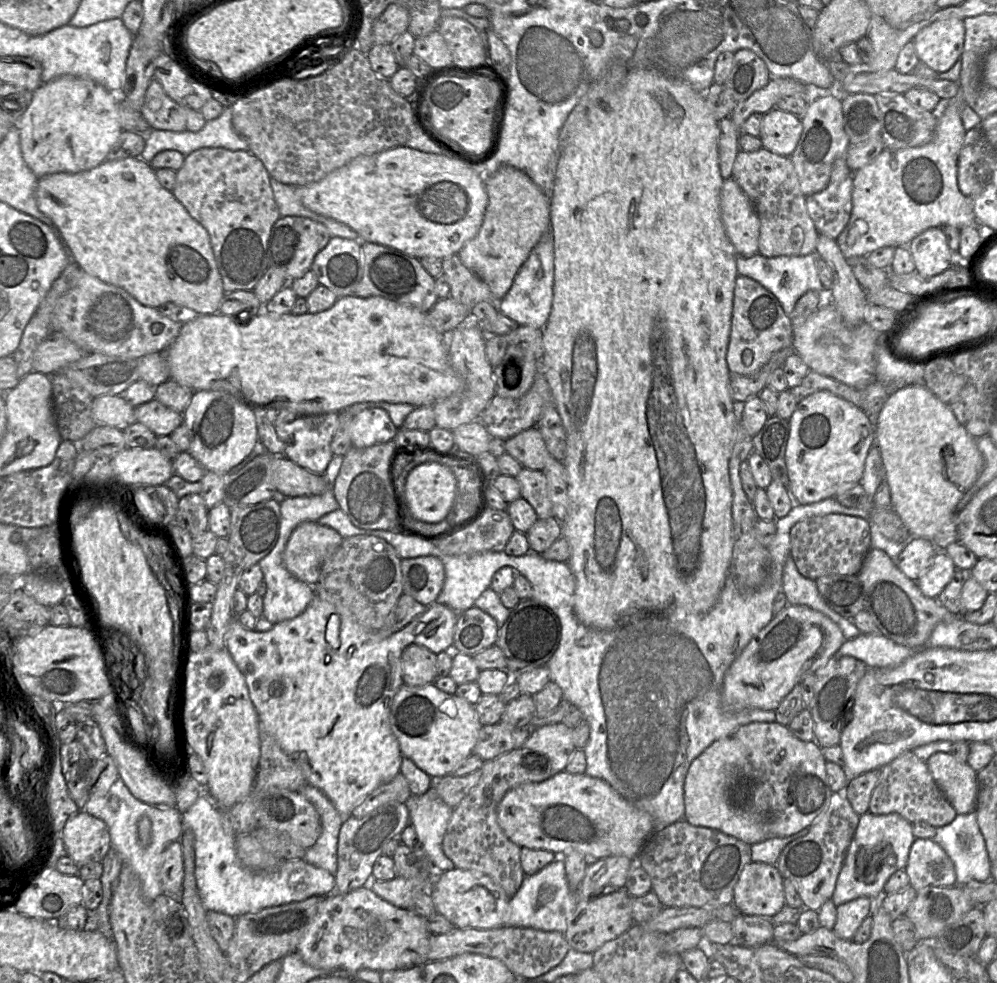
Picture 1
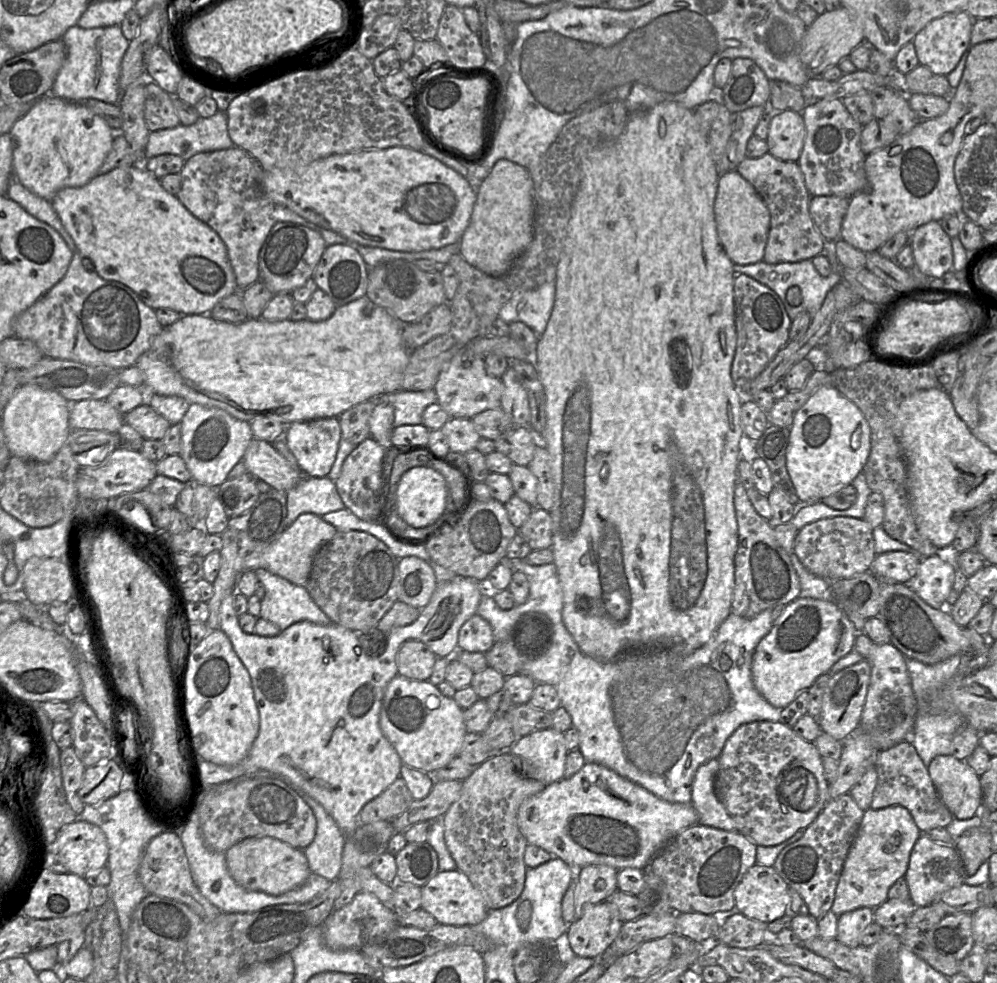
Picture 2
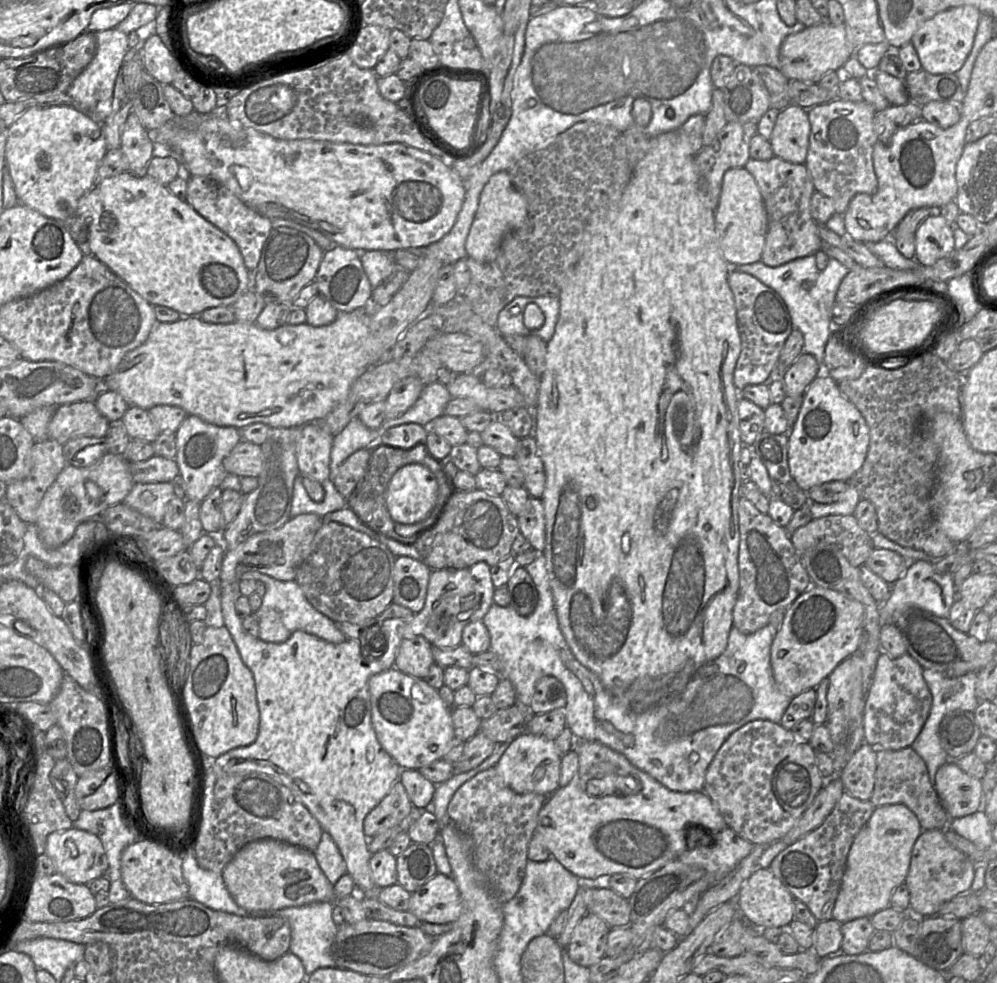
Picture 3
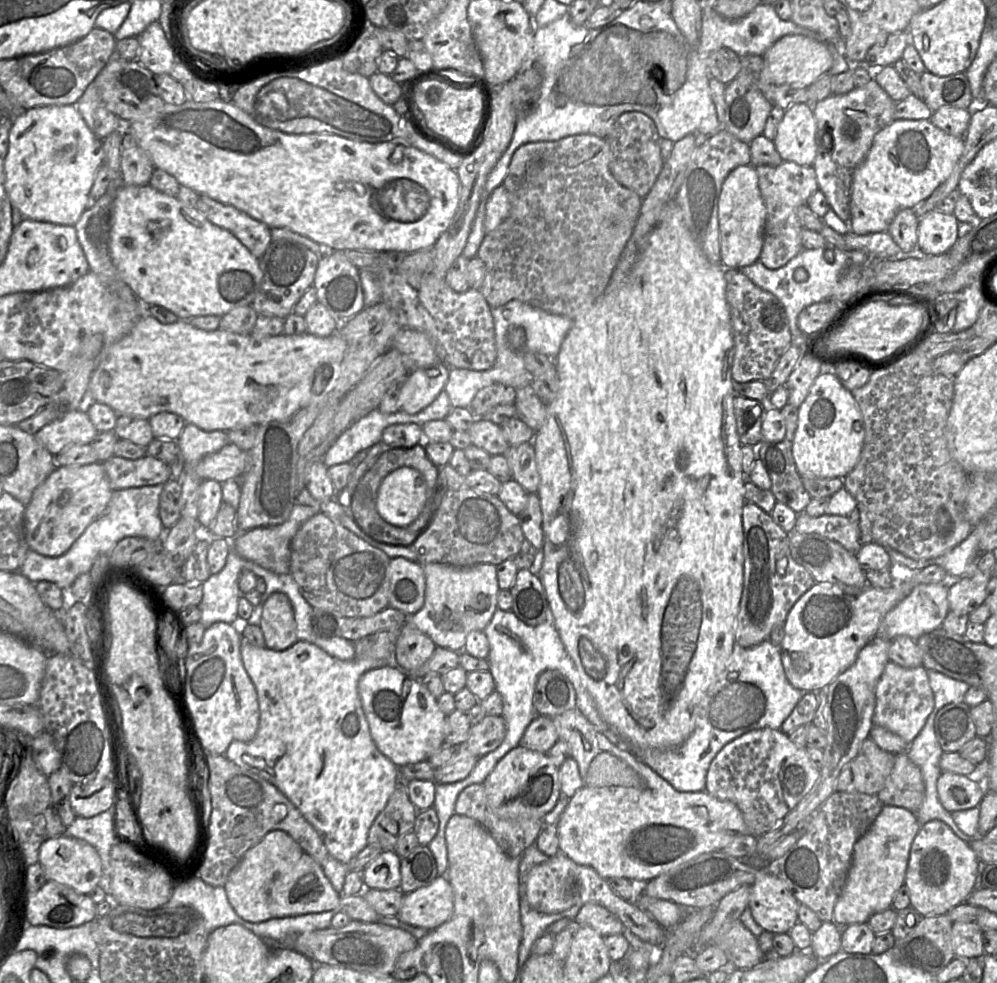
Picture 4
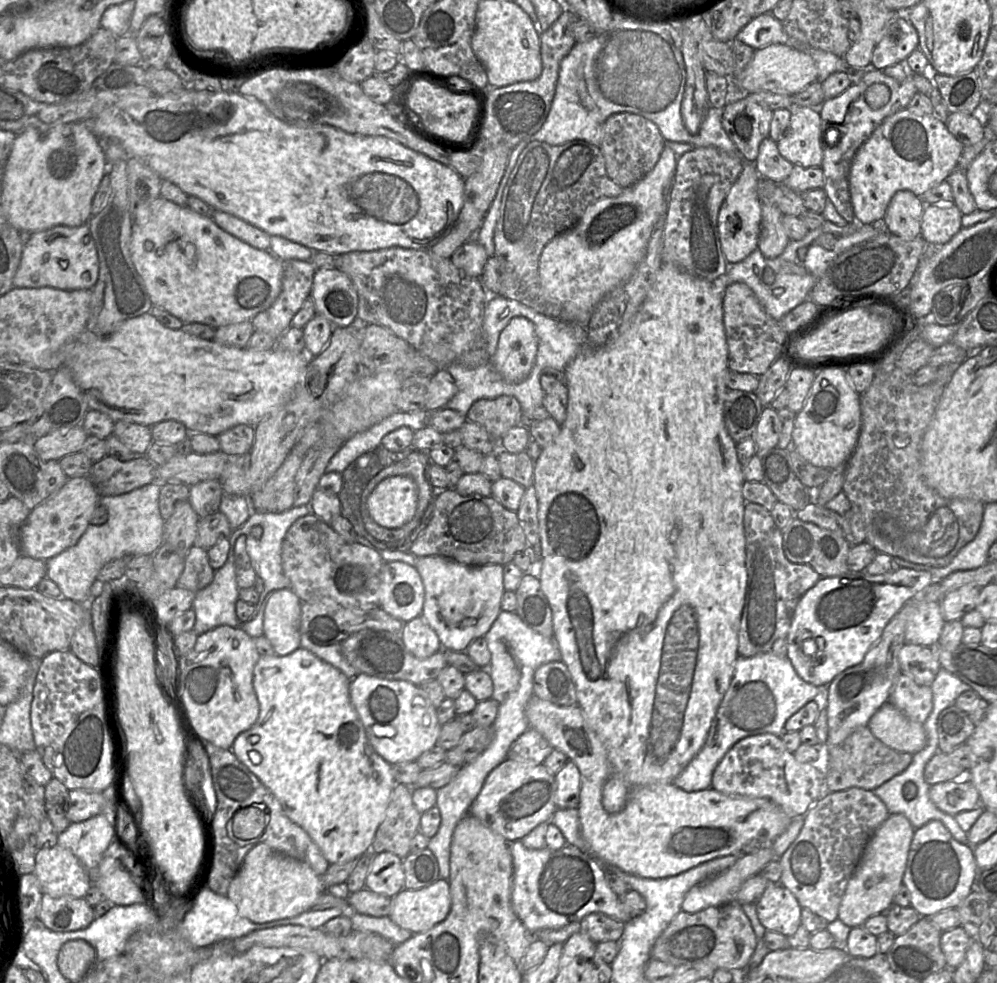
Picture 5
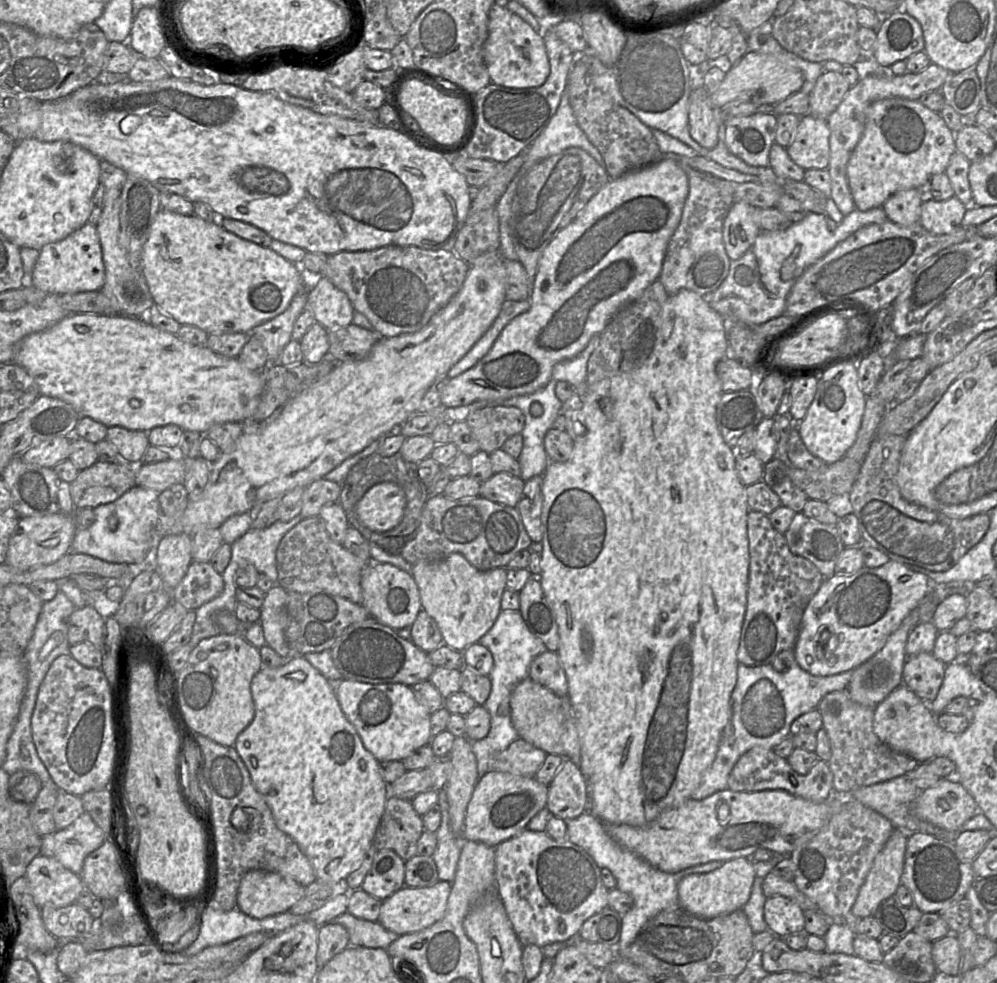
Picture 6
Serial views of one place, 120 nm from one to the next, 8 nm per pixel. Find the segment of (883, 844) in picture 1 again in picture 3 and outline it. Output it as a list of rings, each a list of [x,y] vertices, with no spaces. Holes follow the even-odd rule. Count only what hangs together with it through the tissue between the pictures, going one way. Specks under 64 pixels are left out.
[[[906,805],[876,807],[868,822],[855,836],[848,853],[832,919],[843,924],[857,918],[872,917],[889,907],[893,891],[905,882],[913,846],[922,832],[917,816]]]

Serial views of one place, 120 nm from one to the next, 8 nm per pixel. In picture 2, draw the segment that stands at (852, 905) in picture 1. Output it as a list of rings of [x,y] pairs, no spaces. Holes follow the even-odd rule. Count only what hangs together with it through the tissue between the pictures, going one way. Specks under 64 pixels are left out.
[[[858,908],[838,917],[837,941],[850,947],[860,946],[861,935],[866,927],[874,921],[874,909]]]

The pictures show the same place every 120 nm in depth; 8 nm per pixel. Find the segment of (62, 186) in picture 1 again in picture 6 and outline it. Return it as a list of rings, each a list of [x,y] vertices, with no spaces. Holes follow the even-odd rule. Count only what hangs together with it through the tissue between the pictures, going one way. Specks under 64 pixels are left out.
[[[161,209],[155,217],[141,254],[141,273],[153,302],[180,325],[200,328],[208,335],[247,333],[283,313],[303,288],[303,270],[273,251],[243,239],[197,215],[181,215]]]

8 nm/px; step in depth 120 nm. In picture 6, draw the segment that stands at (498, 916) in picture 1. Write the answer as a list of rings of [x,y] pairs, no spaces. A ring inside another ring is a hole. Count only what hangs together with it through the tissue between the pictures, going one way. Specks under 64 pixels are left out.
[[[441,880],[428,887],[404,885],[382,902],[378,922],[398,936],[424,930],[444,917],[451,888],[451,883]]]

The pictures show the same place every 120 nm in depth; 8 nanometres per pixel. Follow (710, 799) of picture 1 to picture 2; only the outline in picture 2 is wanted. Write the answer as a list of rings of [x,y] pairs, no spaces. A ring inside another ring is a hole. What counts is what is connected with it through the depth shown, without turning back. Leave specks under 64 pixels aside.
[[[712,759],[697,769],[692,784],[691,804],[698,814],[700,824],[726,831],[736,831],[734,820],[715,793],[714,782],[718,769],[718,759]]]

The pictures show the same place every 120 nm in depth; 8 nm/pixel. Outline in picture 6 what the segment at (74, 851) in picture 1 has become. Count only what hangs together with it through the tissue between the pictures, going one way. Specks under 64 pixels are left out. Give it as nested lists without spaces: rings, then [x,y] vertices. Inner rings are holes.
[[[42,854],[27,867],[27,879],[34,902],[40,907],[66,907],[75,903],[84,884],[81,877],[59,861]]]

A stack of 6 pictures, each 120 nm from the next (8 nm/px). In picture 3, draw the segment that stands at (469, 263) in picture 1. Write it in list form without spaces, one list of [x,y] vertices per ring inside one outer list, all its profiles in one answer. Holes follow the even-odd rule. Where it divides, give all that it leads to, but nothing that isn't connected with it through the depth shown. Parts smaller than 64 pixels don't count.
[[[508,171],[493,174],[481,191],[478,208],[466,239],[467,258],[479,262],[493,261],[503,238],[507,233],[521,228],[527,215],[527,201],[514,186]]]

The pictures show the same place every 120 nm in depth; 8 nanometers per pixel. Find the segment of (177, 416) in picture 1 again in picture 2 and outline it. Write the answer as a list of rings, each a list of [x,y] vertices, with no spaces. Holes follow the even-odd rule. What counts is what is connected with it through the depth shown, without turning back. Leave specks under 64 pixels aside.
[[[145,401],[124,415],[124,422],[144,439],[162,439],[171,424]]]

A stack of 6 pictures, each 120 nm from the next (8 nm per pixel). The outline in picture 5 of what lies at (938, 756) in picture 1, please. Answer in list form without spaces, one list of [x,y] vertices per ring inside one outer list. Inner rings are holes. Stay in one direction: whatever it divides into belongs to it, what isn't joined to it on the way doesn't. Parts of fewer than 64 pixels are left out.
[[[951,780],[937,783],[931,786],[929,795],[941,811],[952,816],[975,809],[980,798],[979,791],[972,781],[956,783]]]

